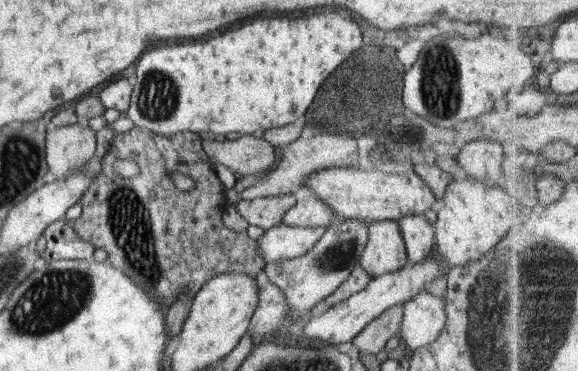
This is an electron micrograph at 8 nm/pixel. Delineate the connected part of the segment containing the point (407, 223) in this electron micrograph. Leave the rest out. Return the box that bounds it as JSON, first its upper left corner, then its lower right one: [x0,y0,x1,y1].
[397,214,435,264]

